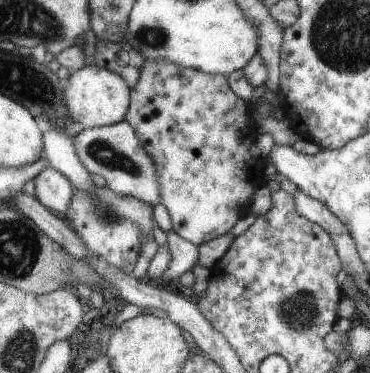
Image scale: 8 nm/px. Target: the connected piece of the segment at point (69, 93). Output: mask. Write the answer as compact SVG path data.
M94 63L71 72L68 85L64 85L64 105L72 121L81 123L85 128L110 126L126 119L131 106L131 87L118 73L100 69Z

